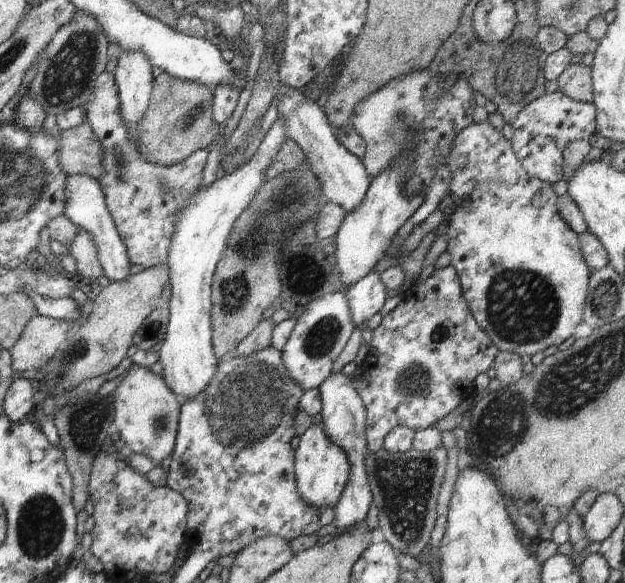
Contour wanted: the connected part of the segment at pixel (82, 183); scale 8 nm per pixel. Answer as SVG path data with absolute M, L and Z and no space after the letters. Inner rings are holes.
M72 174L67 176L63 213L80 230L87 231L93 237L96 249L98 250L99 264L110 282L127 280L132 263L128 257L126 245L124 245L120 234L117 232L117 227L106 207L102 188L92 176L88 174Z

